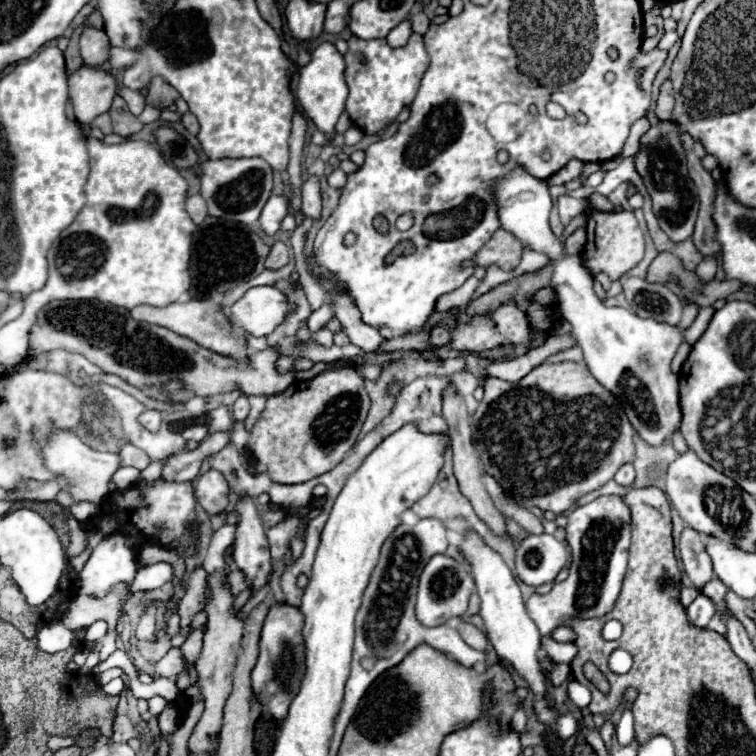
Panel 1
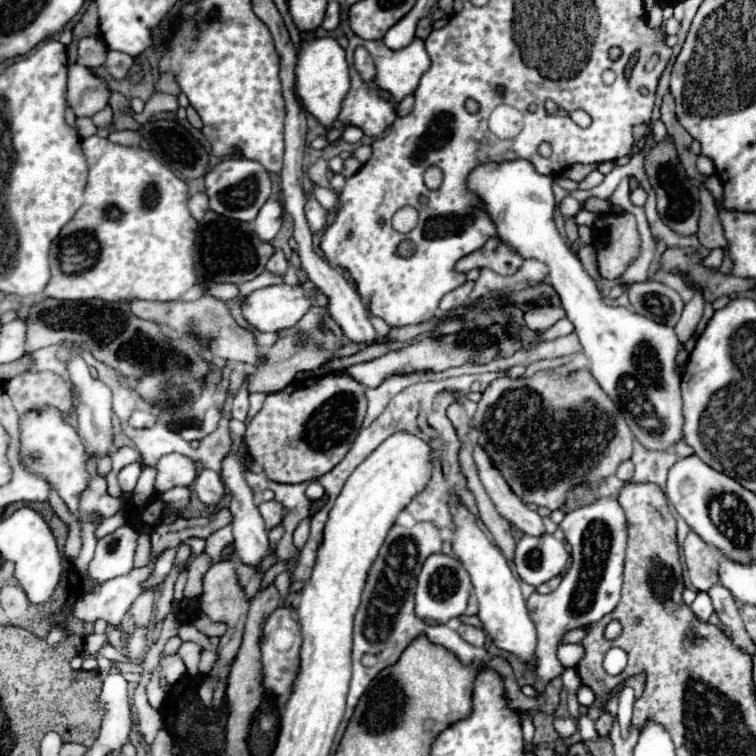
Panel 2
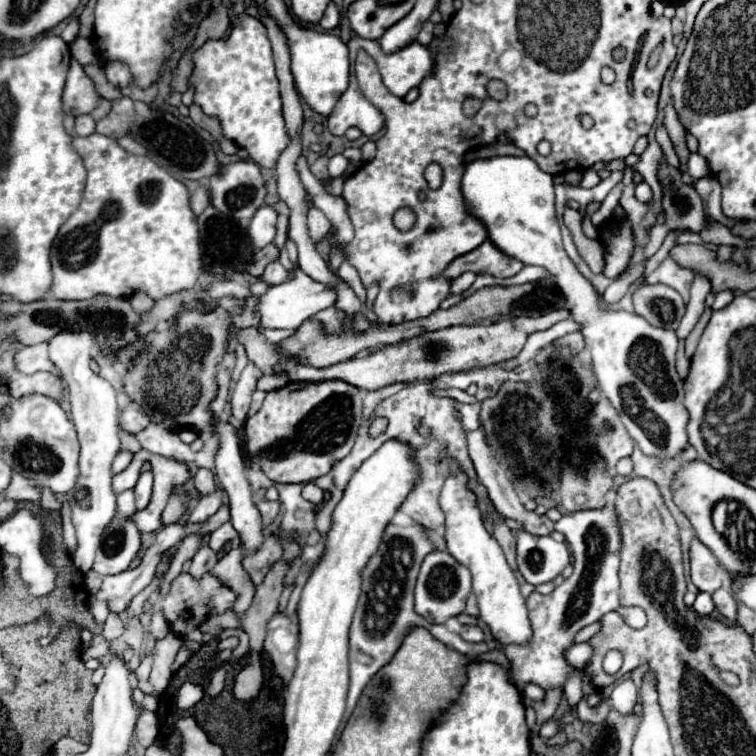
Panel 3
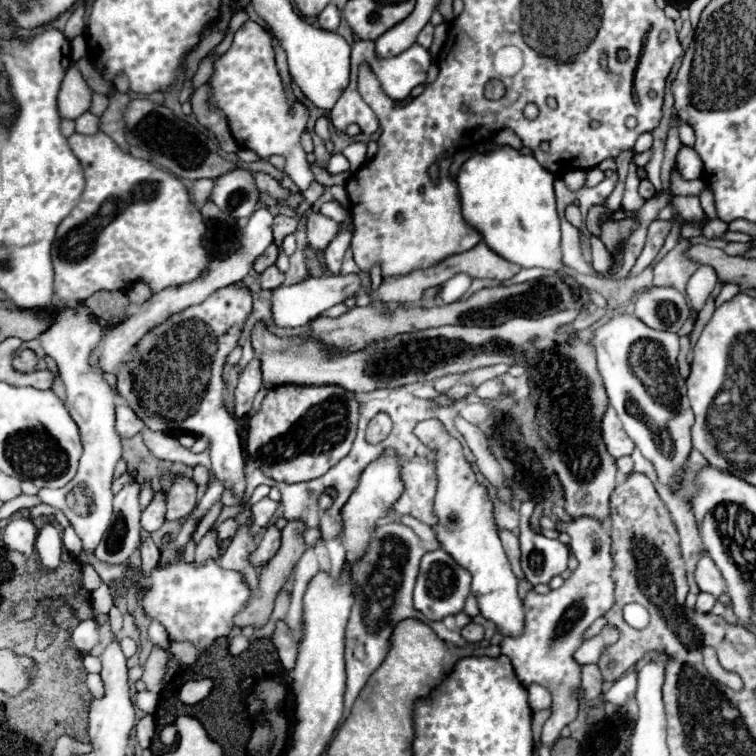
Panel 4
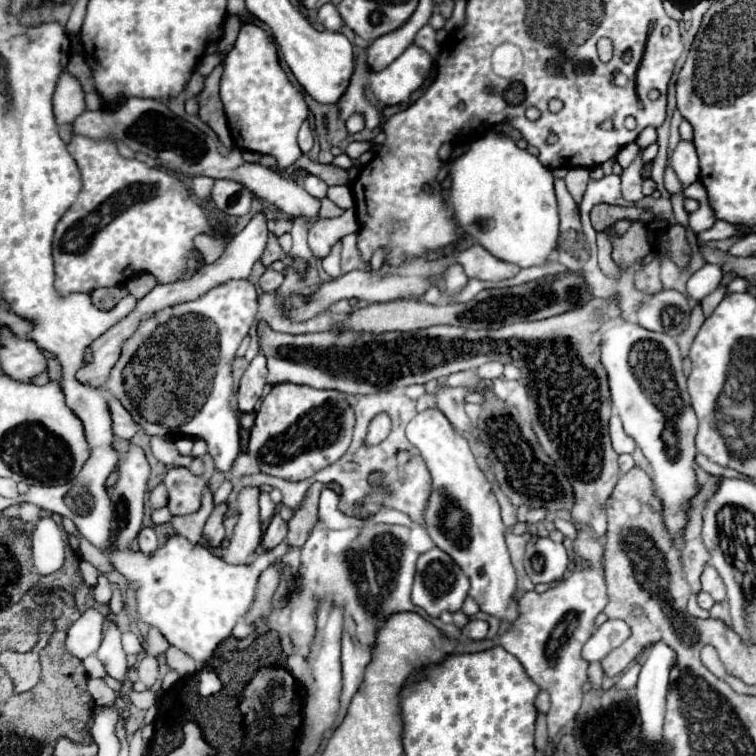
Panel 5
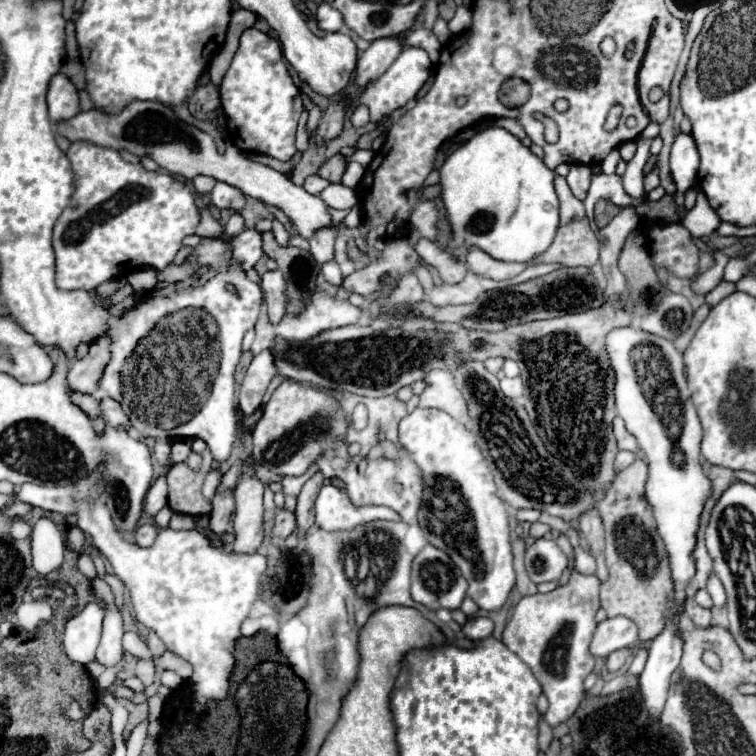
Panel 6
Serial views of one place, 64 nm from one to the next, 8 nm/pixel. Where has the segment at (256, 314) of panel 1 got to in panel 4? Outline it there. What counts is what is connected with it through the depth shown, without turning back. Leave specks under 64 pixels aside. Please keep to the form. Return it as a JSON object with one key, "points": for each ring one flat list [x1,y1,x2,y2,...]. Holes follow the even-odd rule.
{"points":[[348,274,348,276,322,276,322,278,308,278,300,284,294,286,280,286,272,292,272,316,276,326,284,328,294,328,294,326,304,326,312,322,316,316,320,316,324,310,332,308,338,302,344,302,346,298,356,298,362,288,362,280,358,274]]}

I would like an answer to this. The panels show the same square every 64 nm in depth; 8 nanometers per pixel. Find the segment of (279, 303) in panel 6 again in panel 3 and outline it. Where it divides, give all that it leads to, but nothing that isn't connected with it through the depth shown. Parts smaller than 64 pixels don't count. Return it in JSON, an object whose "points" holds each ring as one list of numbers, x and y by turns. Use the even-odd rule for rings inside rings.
{"points":[[276,260,272,264,266,266,264,274,262,274,262,280,268,284,268,286,274,286,274,284,282,284,288,280,288,272,282,268,282,264]]}

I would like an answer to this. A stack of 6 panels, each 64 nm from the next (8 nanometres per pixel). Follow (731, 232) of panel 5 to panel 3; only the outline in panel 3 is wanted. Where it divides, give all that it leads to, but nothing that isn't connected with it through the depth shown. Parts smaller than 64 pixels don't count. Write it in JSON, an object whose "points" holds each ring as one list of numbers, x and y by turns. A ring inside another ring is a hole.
{"points":[[660,164,660,184,664,190,662,210,670,230,692,230,700,232,706,228,708,218,704,214,702,200,694,188,682,182,682,174,668,166]]}

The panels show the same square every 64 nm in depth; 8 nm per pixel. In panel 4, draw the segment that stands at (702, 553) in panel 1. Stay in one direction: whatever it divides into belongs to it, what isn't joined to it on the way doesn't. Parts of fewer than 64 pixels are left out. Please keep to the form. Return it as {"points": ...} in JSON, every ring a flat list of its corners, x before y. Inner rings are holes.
{"points":[[704,554,696,566,696,582,700,586,702,592,708,592,712,596,720,596,726,592,726,584,724,578,720,576,720,570,716,568,716,564,712,564,710,556]]}

